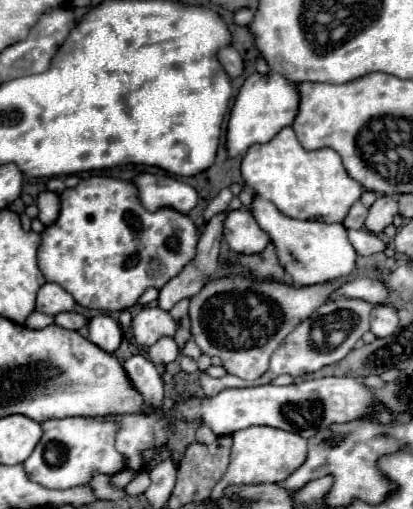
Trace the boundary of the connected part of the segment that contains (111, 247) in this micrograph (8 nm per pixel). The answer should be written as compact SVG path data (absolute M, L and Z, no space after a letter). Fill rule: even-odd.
M84 177L80 179L80 183L74 187L74 189L64 189L64 193L60 195L60 203L62 203L62 209L60 209L60 215L58 219L48 225L44 231L42 231L42 245L38 249L38 265L40 265L40 271L44 273L46 281L52 281L52 283L58 283L60 287L64 287L74 299L76 303L80 303L82 307L88 307L88 309L96 309L96 311L104 311L104 313L112 313L112 311L124 311L128 307L132 307L138 297L148 289L148 287L156 287L156 289L162 289L170 279L174 279L188 263L192 263L194 255L196 255L196 245L198 245L198 227L194 225L194 221L176 211L176 209L170 209L170 207L160 207L158 211L148 211L144 209L144 205L140 203L138 199L138 189L134 187L134 183L130 181L124 181L124 179L114 179L114 177Z

